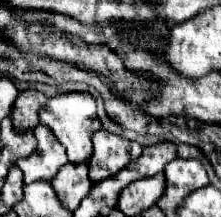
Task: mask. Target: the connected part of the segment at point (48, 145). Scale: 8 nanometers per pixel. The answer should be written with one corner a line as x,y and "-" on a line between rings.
38,126
34,136
38,140
36,150
30,154
30,158
22,158
22,162
18,162
18,168
24,172
24,184
36,180
50,182
68,162
66,150
62,150
62,144
54,138
54,134
50,134
46,126

